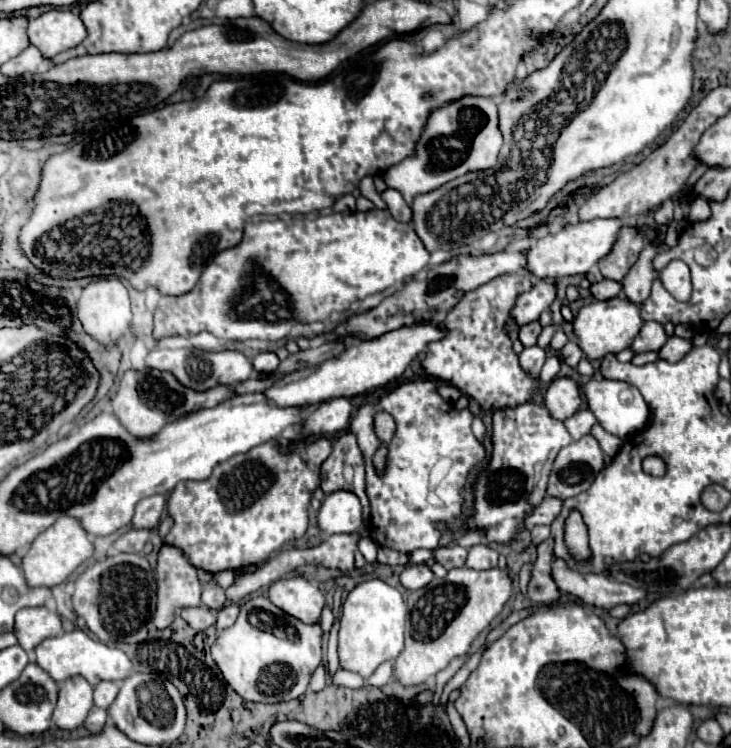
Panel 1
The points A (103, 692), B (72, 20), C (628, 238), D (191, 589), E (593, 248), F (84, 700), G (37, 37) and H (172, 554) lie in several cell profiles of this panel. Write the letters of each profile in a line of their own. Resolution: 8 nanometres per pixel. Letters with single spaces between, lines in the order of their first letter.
A
B G
C
D H
E
F

